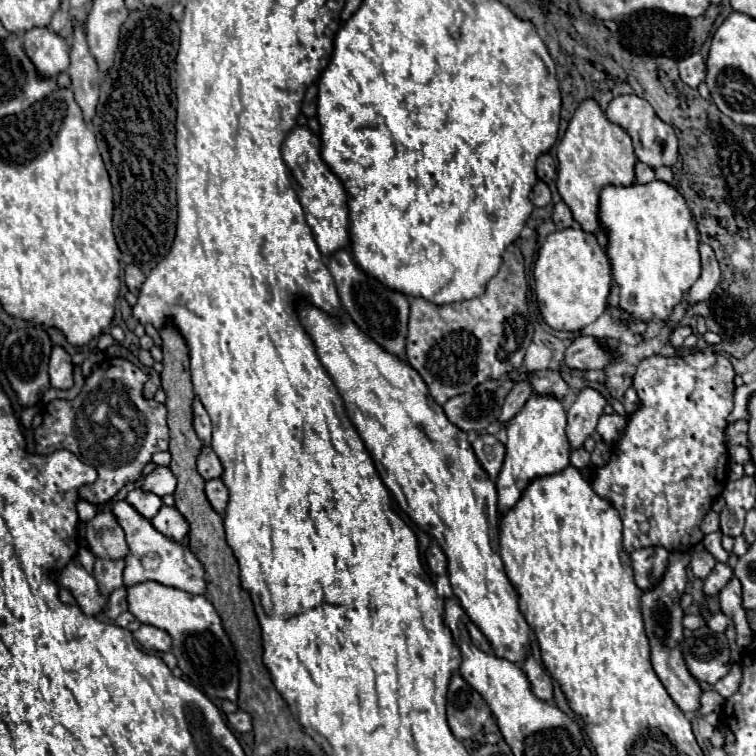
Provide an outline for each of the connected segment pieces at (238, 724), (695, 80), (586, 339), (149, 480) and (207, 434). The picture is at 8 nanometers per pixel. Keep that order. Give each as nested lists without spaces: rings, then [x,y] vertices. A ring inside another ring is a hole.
[[[243,710],[227,714],[227,720],[229,720],[231,728],[237,730],[237,732],[249,732],[251,730],[251,716],[247,712],[243,712]]]
[[[691,54],[679,62],[679,76],[687,86],[697,88],[705,80],[705,62],[701,54]]]
[[[579,336],[565,350],[565,364],[575,370],[599,370],[609,362],[609,354],[593,336]]]
[[[159,466],[157,470],[153,470],[143,482],[143,490],[157,494],[157,496],[173,494],[175,486],[177,486],[177,478],[171,474],[171,470],[167,466]]]
[[[199,398],[193,400],[193,428],[195,428],[197,436],[199,436],[199,440],[205,446],[209,446],[211,444],[211,420],[209,420],[209,414],[203,408]]]

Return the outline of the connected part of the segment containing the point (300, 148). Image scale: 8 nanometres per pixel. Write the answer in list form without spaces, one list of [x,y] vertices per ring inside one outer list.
[[[295,126],[283,146],[281,146],[283,162],[291,174],[291,186],[295,188],[299,202],[305,210],[307,224],[313,232],[313,238],[323,256],[331,256],[333,252],[345,248],[349,244],[349,210],[347,210],[347,192],[341,180],[327,168],[321,158],[321,140],[307,126]]]

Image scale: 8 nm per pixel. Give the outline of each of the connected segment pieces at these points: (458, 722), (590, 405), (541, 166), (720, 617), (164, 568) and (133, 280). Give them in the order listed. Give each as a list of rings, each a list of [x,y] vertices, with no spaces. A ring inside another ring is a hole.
[[[459,674],[451,678],[447,694],[447,720],[455,738],[465,740],[477,734],[491,716],[485,700]]]
[[[593,388],[581,390],[573,406],[567,410],[567,440],[571,450],[583,448],[585,440],[593,436],[599,416],[607,400]]]
[[[541,154],[537,158],[537,176],[539,180],[543,180],[545,184],[551,184],[557,178],[557,164],[551,158],[551,154]]]
[[[713,614],[713,616],[707,620],[707,626],[709,626],[713,632],[725,632],[729,624],[731,624],[731,620],[729,620],[725,614]]]
[[[125,500],[115,502],[111,512],[119,520],[119,526],[123,528],[123,532],[127,536],[127,544],[129,544],[129,554],[125,558],[125,570],[123,570],[125,586],[133,586],[133,584],[145,582],[145,580],[155,580],[159,584],[185,590],[189,594],[205,592],[203,566],[185,544],[177,544],[175,540],[157,532],[153,528],[153,524],[147,518],[143,518],[133,506],[129,506]]]
[[[129,264],[129,266],[125,268],[125,282],[127,282],[127,288],[129,288],[135,296],[139,294],[139,288],[141,288],[143,280],[145,280],[145,274],[143,274],[137,266]]]

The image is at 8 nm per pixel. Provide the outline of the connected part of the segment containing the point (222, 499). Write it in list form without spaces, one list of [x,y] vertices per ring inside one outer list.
[[[219,478],[207,480],[205,482],[205,496],[207,496],[211,508],[215,508],[215,512],[219,512],[223,516],[225,506],[227,506],[227,498],[229,498],[229,492],[227,492],[225,484]]]

